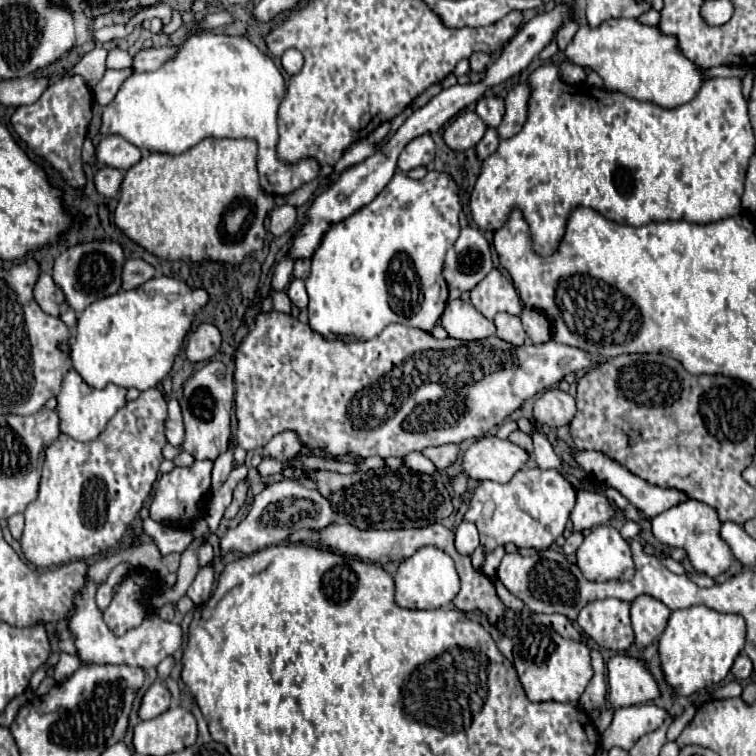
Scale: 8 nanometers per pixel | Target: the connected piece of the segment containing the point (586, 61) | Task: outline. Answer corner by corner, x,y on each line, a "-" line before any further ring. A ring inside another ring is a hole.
609,19
597,29
587,25
581,27
565,49
565,57
579,67
597,71
603,77
607,91
619,91
663,109
675,109
689,103
705,83
705,69
679,51
675,35
665,35
657,27
643,25
637,19

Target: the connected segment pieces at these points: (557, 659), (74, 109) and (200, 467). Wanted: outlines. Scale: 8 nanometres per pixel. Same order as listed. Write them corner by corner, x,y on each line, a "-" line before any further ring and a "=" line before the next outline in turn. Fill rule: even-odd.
527,613
519,615
515,633
513,633
513,655
519,681
531,701
561,701
577,703
585,691
589,679
593,677
589,649
583,643
561,637
545,625
533,623
=
63,75
61,79
51,81
51,87
47,87
47,91
43,91
43,95
33,105
19,107
11,117
11,125
23,143
27,143
35,155
49,161
51,167
59,171
61,177
75,189
83,189
87,183
81,147
91,121
91,103
93,95
87,83
83,83
79,75
=
195,461
193,467
175,467
171,473
165,473
155,483
155,495
151,503
151,519
165,525
189,525
191,521
203,515
201,499
209,491
211,485
211,469
213,461

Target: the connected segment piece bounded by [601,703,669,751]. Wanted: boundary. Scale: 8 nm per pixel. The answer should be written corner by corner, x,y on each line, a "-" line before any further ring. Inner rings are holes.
653,703
621,707
613,713
611,725
601,733
601,747
623,747
629,751
641,735
659,729
665,723
667,715
669,713
665,709

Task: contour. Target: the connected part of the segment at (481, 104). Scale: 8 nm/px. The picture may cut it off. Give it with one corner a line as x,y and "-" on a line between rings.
485,95
477,101
475,113
483,119
487,127
499,127
503,119
503,99
495,95

